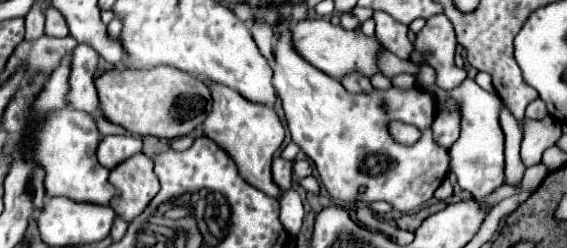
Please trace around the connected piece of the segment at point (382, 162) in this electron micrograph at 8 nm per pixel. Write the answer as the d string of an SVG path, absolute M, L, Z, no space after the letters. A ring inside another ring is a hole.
M279 19L279 23L273 27L275 39L273 43L273 87L283 103L287 127L291 133L293 143L301 147L301 151L315 163L319 177L327 191L343 201L343 203L353 203L355 199L365 199L365 201L377 201L377 199L426 199L433 197L435 189L441 185L441 181L447 175L449 169L449 155L447 149L439 147L433 141L431 135L431 123L435 119L435 107L431 95L421 91L419 87L413 87L411 91L401 91L397 87L391 87L387 91L375 89L371 95L363 93L349 93L345 87L337 81L331 79L329 75L323 75L317 67L311 67L291 45L291 27L287 19ZM389 121L405 121L415 125L421 131L421 139L415 145L397 145L391 135L387 133L387 123ZM365 187L365 193L359 195L359 189Z

